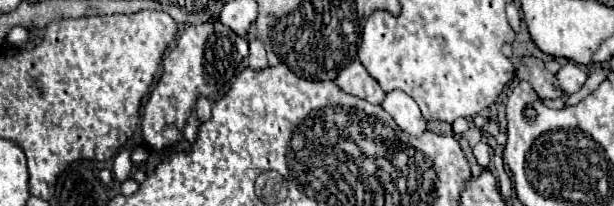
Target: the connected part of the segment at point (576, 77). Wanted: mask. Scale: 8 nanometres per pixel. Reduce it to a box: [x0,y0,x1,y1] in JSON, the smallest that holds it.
[556,62,586,96]

